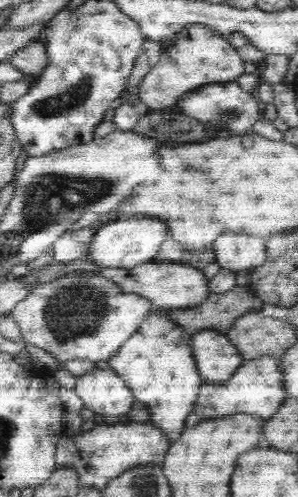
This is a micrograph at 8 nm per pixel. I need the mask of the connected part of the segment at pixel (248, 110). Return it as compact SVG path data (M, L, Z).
M237 79L203 86L182 99L176 109L182 110L194 118L220 123L224 121L224 123L228 123L228 130L224 130L224 134L232 135L250 131L252 124L256 122L256 118L260 117L258 100L251 92L246 92Z

